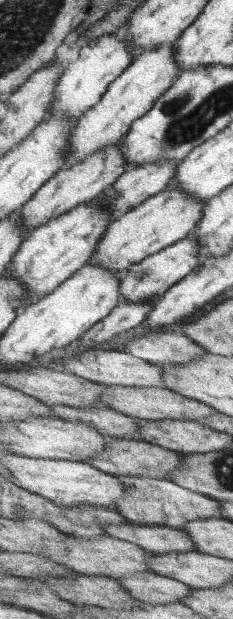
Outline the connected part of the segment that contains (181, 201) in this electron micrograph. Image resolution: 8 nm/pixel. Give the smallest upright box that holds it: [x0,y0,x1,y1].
[90,185,206,271]

